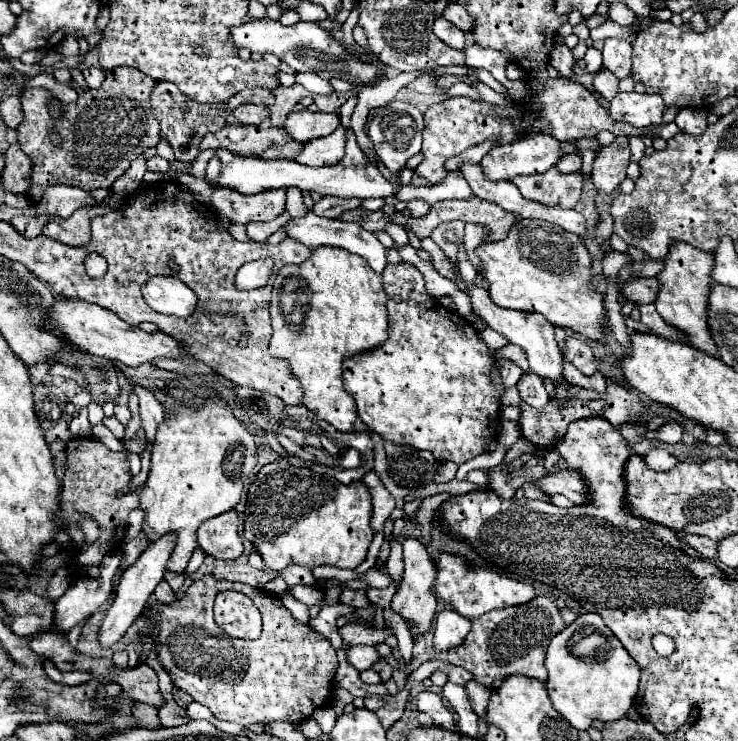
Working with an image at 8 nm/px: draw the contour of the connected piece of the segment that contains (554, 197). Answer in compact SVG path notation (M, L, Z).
M557 165L539 175L521 175L511 179L513 185L521 191L521 195L529 201L537 201L549 207L573 209L581 197L583 175L577 173L561 173Z

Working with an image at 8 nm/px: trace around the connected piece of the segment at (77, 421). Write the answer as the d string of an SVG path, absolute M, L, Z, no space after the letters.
M81 409L79 417L75 417L75 419L69 423L69 429L71 429L71 433L73 433L77 439L91 435L91 425L89 425L89 421L87 421L87 411L85 411L85 409Z

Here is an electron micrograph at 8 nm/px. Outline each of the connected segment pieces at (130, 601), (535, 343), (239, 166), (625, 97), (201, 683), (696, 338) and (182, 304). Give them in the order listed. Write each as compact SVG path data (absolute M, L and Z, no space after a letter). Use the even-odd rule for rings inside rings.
M171 533L165 535L165 537L161 537L159 541L151 543L151 545L139 555L137 563L135 563L131 569L127 569L127 571L123 573L123 577L119 579L117 597L115 597L111 609L107 611L107 615L105 615L103 623L101 623L101 629L99 629L99 645L101 645L103 649L109 649L111 645L119 643L119 641L123 639L123 635L127 633L127 629L131 627L131 623L143 613L143 609L145 609L145 605L147 605L147 601L149 601L149 595L153 593L153 589L157 587L157 583L159 583L159 581L163 579L163 575L165 575L165 565L167 565L167 561L169 561L169 553L173 551L173 549L171 549L173 543L175 543L175 535L171 535Z
M473 287L469 291L469 299L473 305L473 311L497 333L501 333L503 337L507 337L511 343L519 345L521 349L525 349L531 371L537 373L539 377L549 377L553 383L557 383L559 379L563 379L563 371L561 371L561 363L563 363L563 355L557 347L555 341L555 333L553 333L553 325L549 325L549 321L545 321L545 317L541 317L539 313L513 313L513 309L501 309L497 305L493 305L489 293L483 287Z
M347 131L347 147L345 147L345 159L337 165L331 167L305 167L297 161L265 161L265 159L255 159L255 157L241 157L235 155L227 149L217 149L217 157L221 161L221 171L215 179L209 181L213 189L233 189L241 195L255 195L271 189L281 189L281 187L297 187L303 193L319 193L319 195L331 195L331 197L359 197L359 199L385 199L393 195L393 185L379 173L379 169L367 161L363 151L357 145L355 133Z
M617 93L611 101L609 113L615 121L625 121L635 127L661 125L665 103L661 95L641 95L641 93Z
M213 575L201 577L189 585L189 589L171 605L163 605L159 601L153 601L151 607L145 609L145 615L153 625L159 627L159 635L155 637L155 653L159 657L159 663L169 673L173 685L193 697L193 701L205 705L211 709L211 713L217 719L223 721L235 721L241 725L251 723L273 723L273 721L285 721L299 725L305 721L315 709L329 705L333 699L333 679L337 671L337 651L331 647L331 643L317 631L313 631L309 625L293 619L289 609L277 607L275 601L265 595L261 589L255 589L245 583L233 583L219 579L215 581ZM221 591L241 591L245 593L255 607L261 611L263 617L263 633L257 641L241 641L225 635L223 631L215 631L215 619L213 619L213 601L215 595Z
M677 243L673 249L669 249L669 257L665 257L665 269L659 273L661 281L661 293L655 301L655 307L661 317L665 317L665 323L675 327L677 331L687 335L687 343L707 355L715 355L717 347L711 339L709 325L707 325L707 305L709 305L709 291L713 285L713 253L699 251L687 243Z
M151 277L143 287L143 297L149 307L163 315L189 317L197 305L197 295L177 277Z

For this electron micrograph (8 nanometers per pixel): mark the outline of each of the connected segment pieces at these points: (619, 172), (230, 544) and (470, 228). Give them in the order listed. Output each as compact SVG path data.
M617 137L611 145L601 147L601 153L597 153L595 163L593 163L593 173L591 173L591 179L597 187L597 191L613 193L619 187L619 183L627 177L625 175L627 165L629 165L629 139L627 137Z
M227 511L205 521L197 531L197 543L215 559L237 559L243 555L243 539L239 535L237 511Z
M467 223L465 226L464 245L467 255L478 275L484 278L483 265L480 259L475 255L475 249L482 243L484 235L484 227Z

